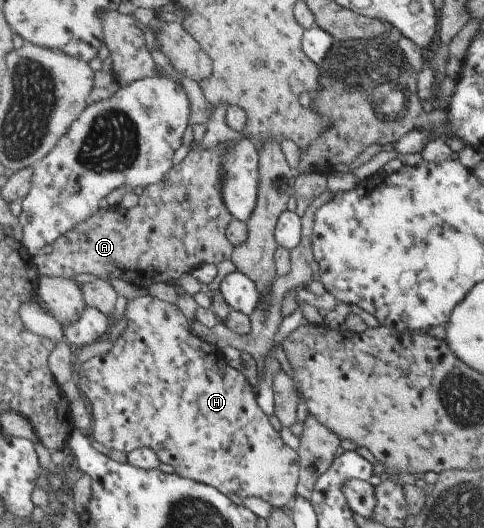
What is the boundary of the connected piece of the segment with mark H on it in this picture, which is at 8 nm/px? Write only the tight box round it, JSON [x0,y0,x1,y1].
[76,293,301,509]

